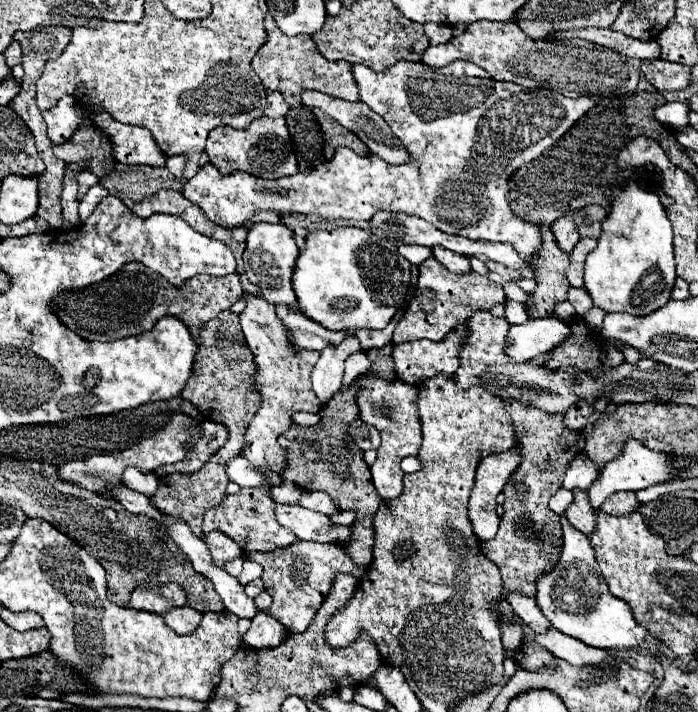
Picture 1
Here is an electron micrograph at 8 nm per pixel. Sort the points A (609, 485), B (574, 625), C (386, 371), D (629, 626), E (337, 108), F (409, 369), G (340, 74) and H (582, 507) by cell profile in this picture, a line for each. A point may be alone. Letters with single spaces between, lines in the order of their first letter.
A
B D
C
E
F
G
H

